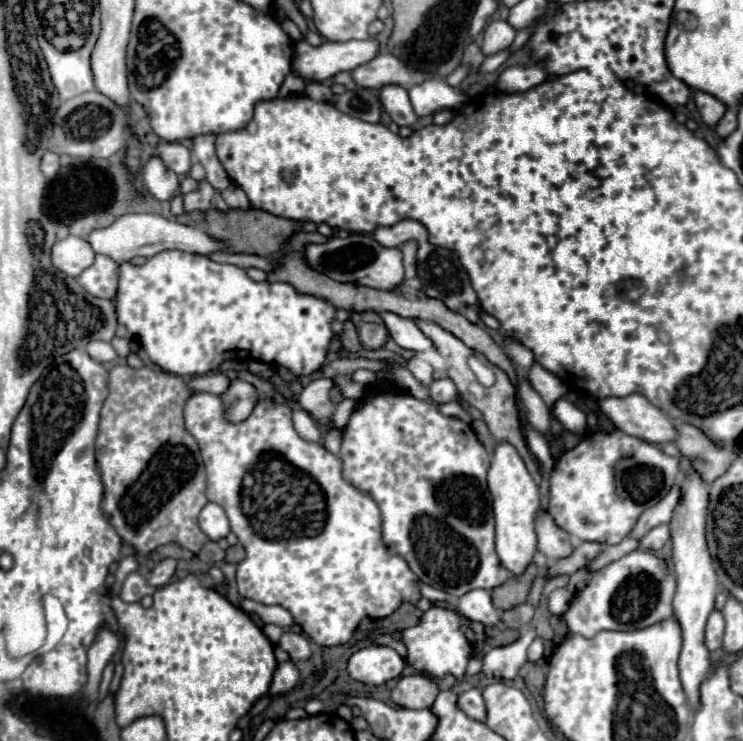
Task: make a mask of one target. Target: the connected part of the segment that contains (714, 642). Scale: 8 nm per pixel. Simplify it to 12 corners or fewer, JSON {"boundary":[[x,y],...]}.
{"boundary":[[721,611],[709,615],[705,645],[721,649],[725,621]]}

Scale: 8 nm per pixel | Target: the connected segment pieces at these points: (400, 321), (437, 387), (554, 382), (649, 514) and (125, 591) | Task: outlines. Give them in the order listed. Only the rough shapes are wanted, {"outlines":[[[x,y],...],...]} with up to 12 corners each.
{"outlines":[[[385,313],[391,339],[415,353],[435,351],[413,319]],[[451,379],[429,385],[431,399],[445,405],[457,399],[457,387]],[[539,363],[529,369],[529,383],[551,407],[567,385]],[[679,489],[641,513],[629,535],[641,541],[653,527],[669,523]],[[141,573],[125,579],[119,597],[125,603],[139,603],[153,595]]]}

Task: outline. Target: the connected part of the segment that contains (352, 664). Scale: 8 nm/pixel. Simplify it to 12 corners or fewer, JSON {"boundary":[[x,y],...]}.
{"boundary":[[389,645],[363,647],[347,661],[365,685],[397,679],[405,661]]}

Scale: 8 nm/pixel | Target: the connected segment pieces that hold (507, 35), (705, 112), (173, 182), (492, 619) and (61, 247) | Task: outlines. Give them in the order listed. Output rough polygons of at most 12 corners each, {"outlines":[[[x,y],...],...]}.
{"outlines":[[[491,21],[481,51],[493,55],[513,43],[517,31],[509,21]],[[695,93],[703,121],[711,127],[727,109],[715,95]],[[157,157],[145,165],[143,183],[157,201],[179,193],[179,177]],[[485,589],[469,591],[457,611],[489,627],[501,617]],[[69,235],[51,249],[51,263],[77,277],[95,253],[83,237]]]}

